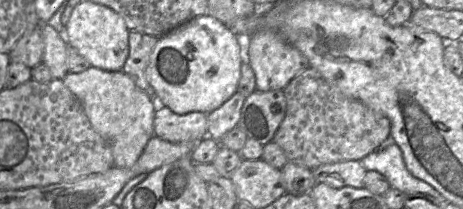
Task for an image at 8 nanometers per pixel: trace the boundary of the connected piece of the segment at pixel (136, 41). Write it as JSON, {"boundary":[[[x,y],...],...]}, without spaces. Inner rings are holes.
{"boundary":[[[130,31],[129,55],[122,69],[135,82],[136,86],[151,99],[155,97],[156,93],[147,79],[147,67],[160,38]]]}

